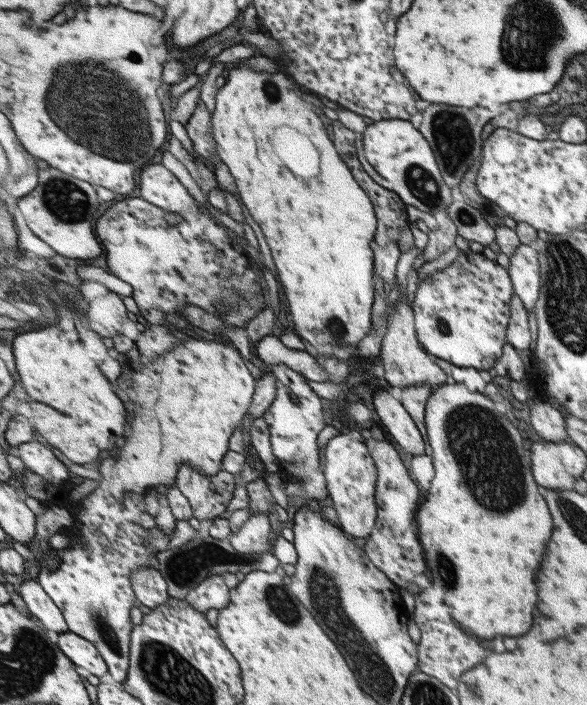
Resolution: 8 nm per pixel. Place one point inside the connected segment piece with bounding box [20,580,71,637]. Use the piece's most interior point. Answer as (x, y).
(42, 605)

